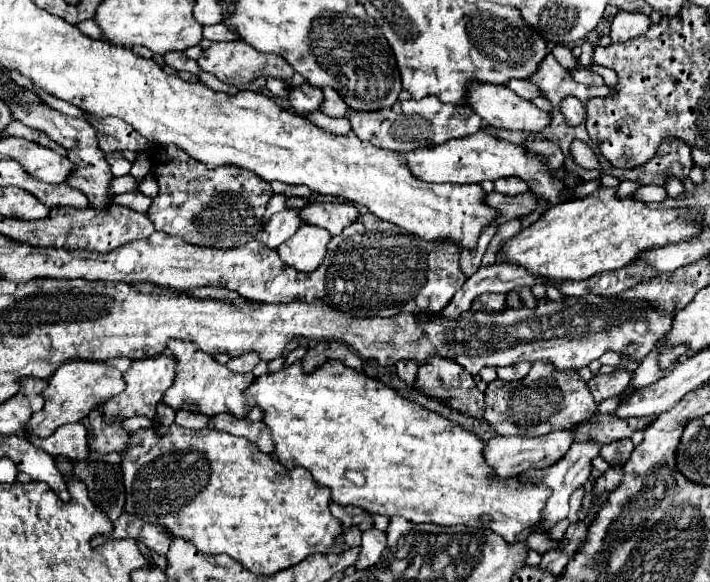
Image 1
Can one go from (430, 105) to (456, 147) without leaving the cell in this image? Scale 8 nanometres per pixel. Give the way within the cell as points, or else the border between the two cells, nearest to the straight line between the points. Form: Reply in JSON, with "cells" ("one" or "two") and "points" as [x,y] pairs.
{"cells":"two","points":[[400,153],[422,147],[436,146],[451,138],[462,138],[480,131]]}

